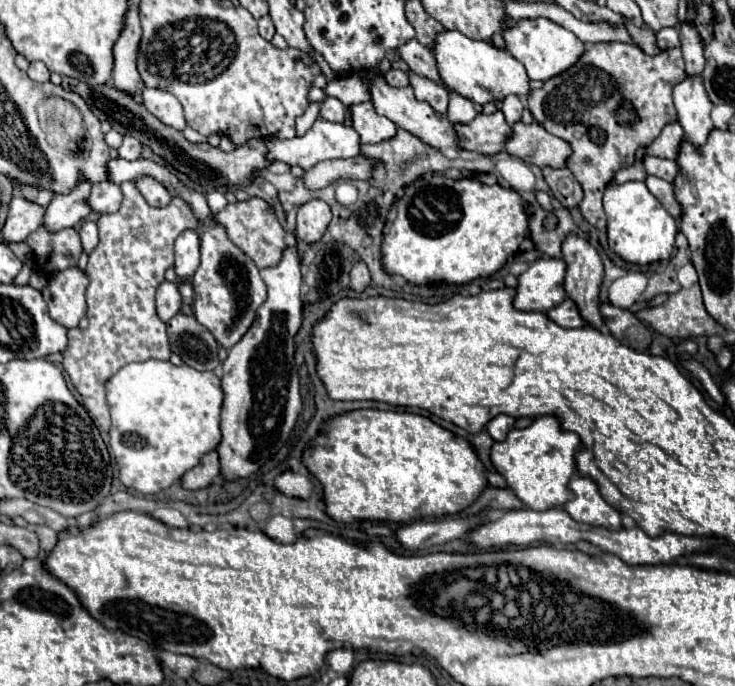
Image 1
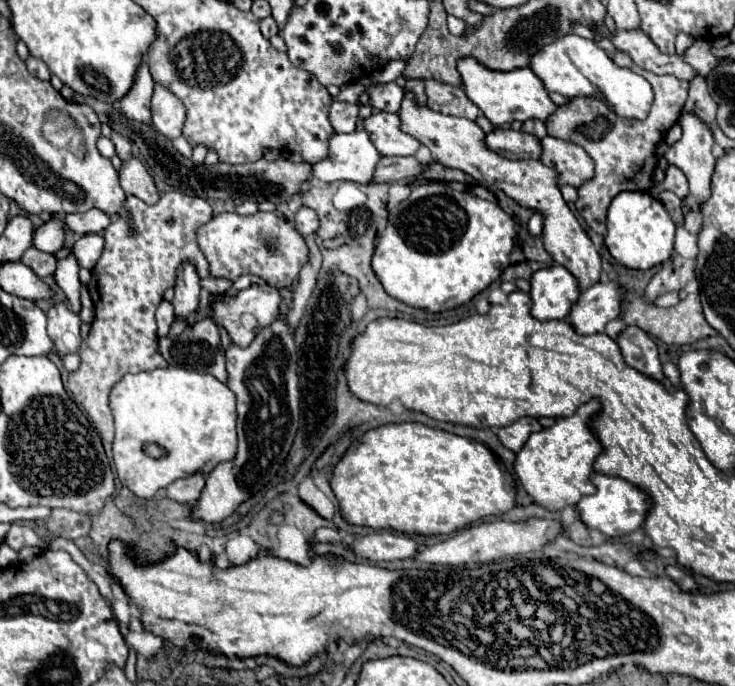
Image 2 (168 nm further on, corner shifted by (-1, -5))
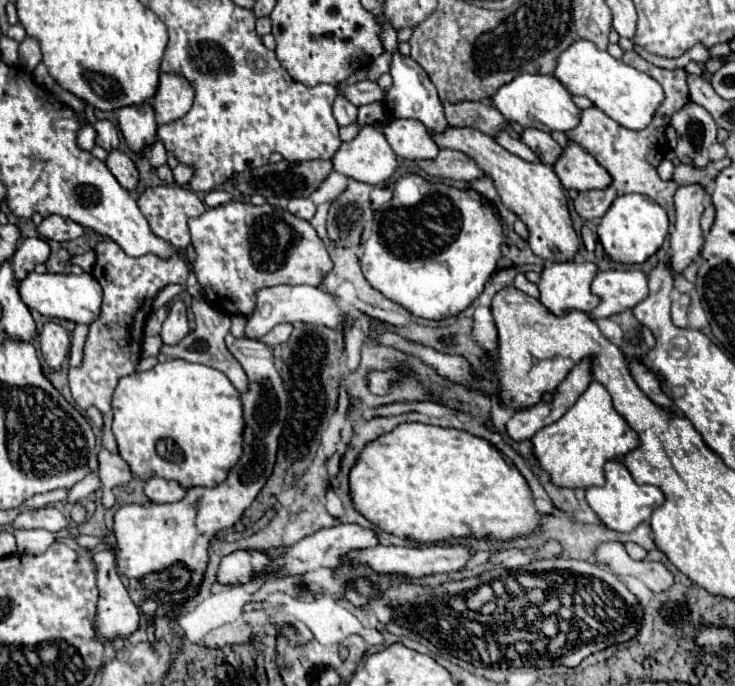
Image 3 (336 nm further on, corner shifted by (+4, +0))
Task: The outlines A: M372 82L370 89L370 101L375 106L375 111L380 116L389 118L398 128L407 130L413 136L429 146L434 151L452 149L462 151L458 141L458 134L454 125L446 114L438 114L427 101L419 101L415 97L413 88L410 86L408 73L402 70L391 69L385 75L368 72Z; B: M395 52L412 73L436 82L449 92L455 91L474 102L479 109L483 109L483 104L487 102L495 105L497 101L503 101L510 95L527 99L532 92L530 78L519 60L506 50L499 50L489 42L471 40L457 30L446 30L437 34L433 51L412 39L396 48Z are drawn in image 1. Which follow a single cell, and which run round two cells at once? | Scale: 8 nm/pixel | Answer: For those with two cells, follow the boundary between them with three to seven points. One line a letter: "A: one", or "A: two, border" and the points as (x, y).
A: two, border (384, 75), (383, 79), (389, 85), (395, 87), (409, 85)
B: two, border (433, 51), (438, 73), (447, 89)

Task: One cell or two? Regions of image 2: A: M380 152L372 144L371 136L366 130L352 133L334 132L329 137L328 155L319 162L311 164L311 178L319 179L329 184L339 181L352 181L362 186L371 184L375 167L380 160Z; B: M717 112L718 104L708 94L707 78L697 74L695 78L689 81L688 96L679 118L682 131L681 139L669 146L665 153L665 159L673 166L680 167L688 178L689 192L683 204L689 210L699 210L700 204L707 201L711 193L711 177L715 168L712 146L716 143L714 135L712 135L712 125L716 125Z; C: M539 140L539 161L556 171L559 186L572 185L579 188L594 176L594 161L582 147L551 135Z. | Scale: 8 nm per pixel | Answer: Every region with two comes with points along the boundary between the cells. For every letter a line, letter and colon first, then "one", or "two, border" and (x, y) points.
A: one
B: two, border (683, 111), (691, 111), (711, 125)
C: one

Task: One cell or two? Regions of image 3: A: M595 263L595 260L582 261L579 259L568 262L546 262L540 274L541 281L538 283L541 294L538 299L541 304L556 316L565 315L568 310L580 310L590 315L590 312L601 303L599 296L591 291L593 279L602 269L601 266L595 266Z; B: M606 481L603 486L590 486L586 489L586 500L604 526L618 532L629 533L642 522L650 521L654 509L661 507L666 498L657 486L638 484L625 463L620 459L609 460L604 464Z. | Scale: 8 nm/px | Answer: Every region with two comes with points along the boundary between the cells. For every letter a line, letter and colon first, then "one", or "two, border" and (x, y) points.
A: one
B: one

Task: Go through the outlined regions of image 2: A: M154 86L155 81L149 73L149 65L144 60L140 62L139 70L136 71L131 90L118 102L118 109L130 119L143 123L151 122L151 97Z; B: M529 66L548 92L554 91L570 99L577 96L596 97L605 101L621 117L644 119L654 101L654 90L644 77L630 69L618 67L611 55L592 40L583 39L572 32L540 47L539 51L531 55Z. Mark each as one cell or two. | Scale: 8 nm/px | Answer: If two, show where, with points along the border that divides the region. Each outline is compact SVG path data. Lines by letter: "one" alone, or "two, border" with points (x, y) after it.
A: one
B: one

